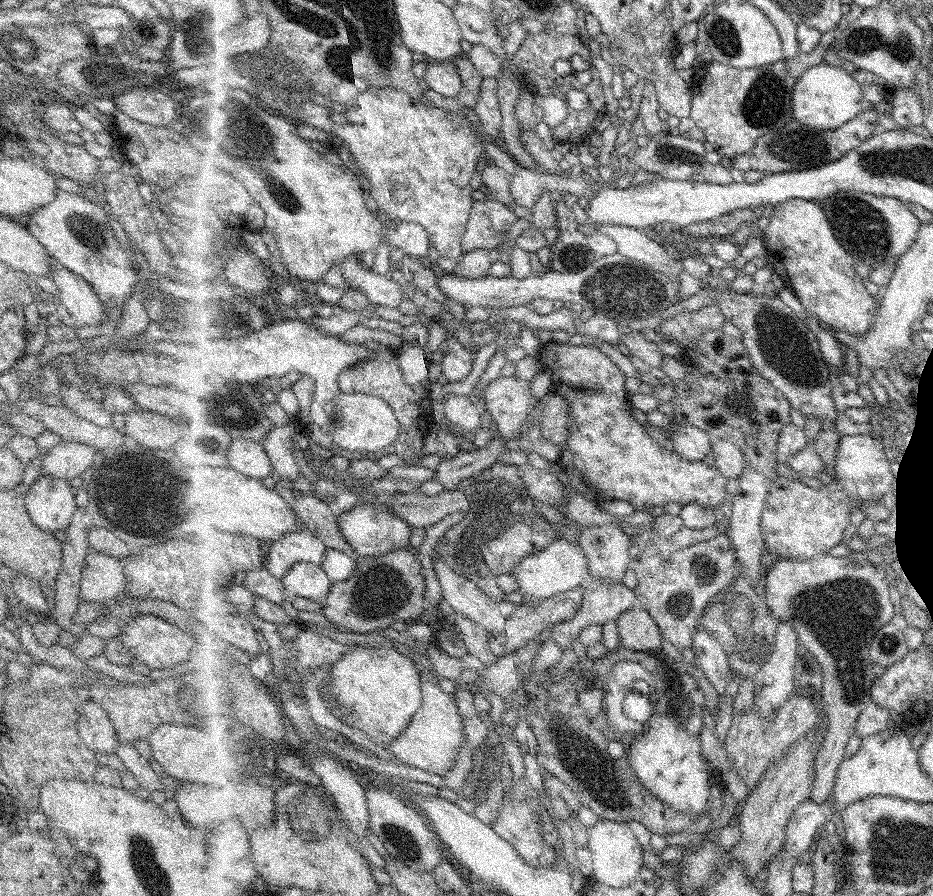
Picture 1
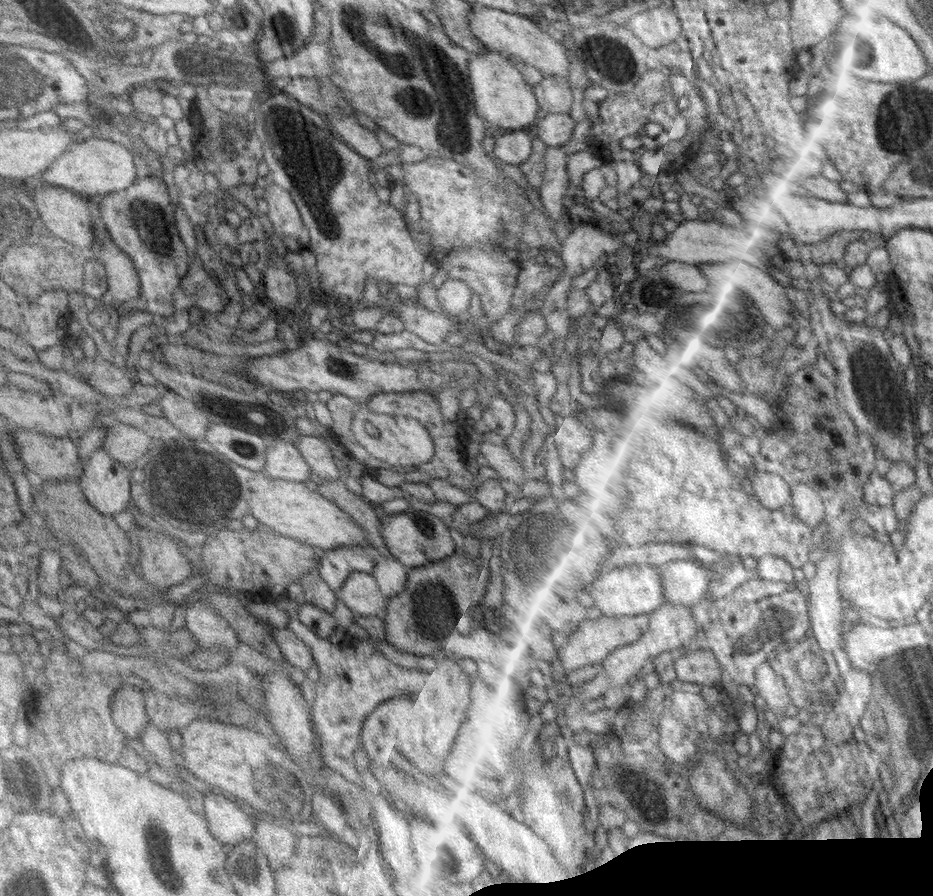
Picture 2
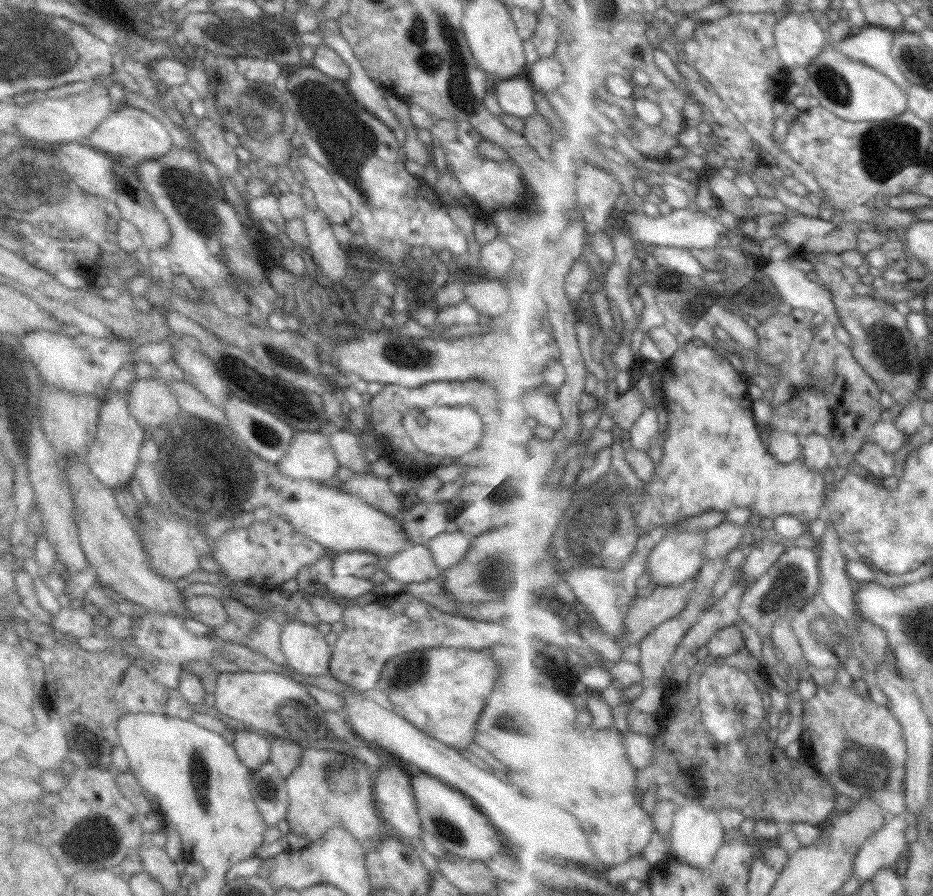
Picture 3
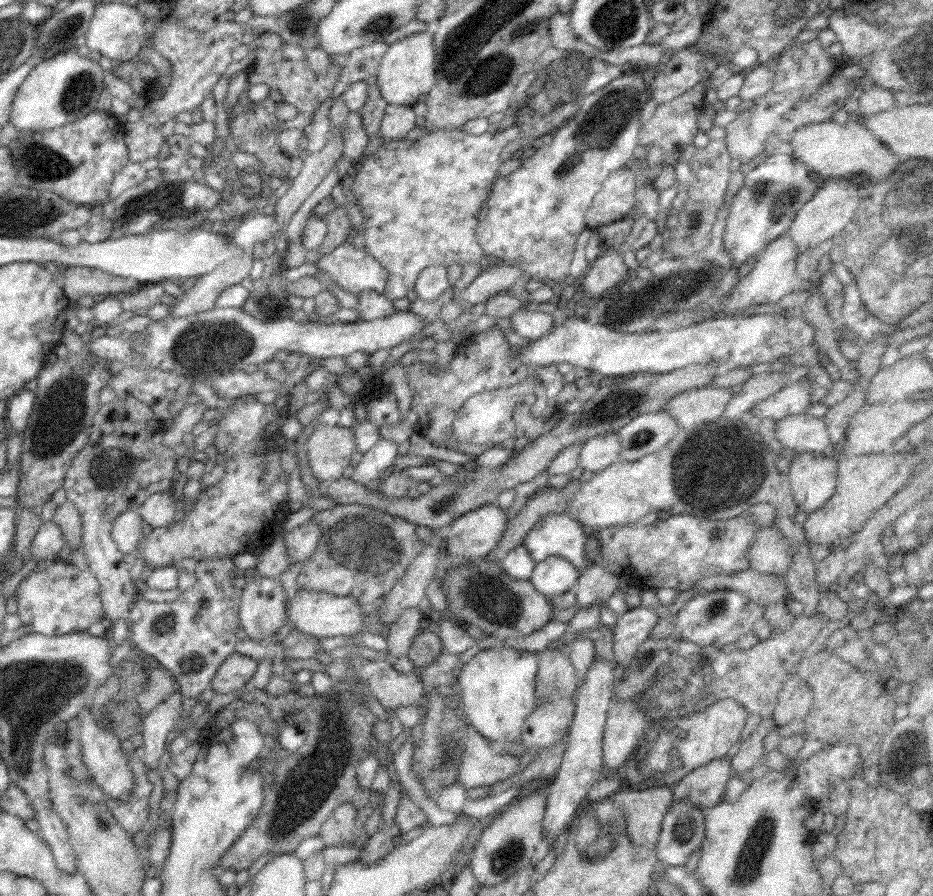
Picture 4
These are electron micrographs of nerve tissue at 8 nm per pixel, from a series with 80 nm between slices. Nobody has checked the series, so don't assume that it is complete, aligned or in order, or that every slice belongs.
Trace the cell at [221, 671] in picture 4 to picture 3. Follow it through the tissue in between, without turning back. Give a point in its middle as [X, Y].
[728, 642]

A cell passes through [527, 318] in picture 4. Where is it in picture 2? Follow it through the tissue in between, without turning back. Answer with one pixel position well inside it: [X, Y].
[390, 344]

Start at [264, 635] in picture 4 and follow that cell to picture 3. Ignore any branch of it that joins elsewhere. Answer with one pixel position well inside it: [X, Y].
[720, 542]

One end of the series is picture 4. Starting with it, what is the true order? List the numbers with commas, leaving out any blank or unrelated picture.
4, 1, 2, 3

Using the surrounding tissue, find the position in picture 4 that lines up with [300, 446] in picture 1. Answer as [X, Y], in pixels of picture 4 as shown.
[557, 437]

